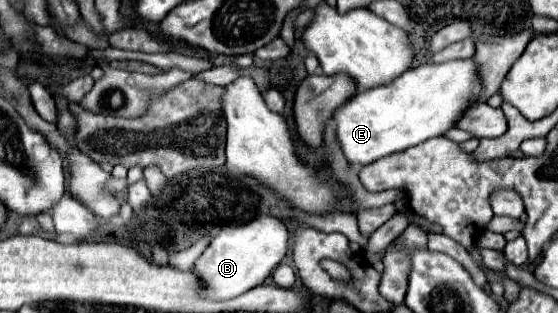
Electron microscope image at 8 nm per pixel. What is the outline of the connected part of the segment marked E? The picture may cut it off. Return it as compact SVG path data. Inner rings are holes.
M457 59L457 61L445 61L445 63L425 63L415 69L405 71L397 79L393 79L387 85L373 87L369 91L361 91L355 97L349 99L343 107L339 107L333 115L337 123L337 137L341 143L341 149L349 163L357 165L369 165L385 155L405 151L409 147L415 147L423 143L425 139L439 137L451 127L457 125L457 121L479 103L481 97L481 79L477 75L477 63L475 59Z

